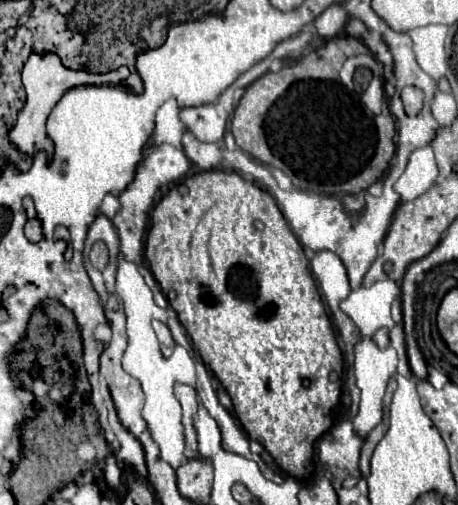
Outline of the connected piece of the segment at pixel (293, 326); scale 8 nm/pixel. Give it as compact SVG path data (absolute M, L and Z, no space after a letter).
M220 169L200 171L168 191L168 195L154 207L154 211L150 215L150 223L152 225L148 229L144 253L150 263L152 275L160 283L162 293L170 301L172 309L178 313L180 323L186 327L188 335L192 337L196 351L202 355L204 363L214 371L214 375L220 379L220 383L226 387L228 395L232 397L234 413L236 413L238 421L242 423L244 431L250 435L250 439L256 439L266 447L266 451L276 459L276 463L282 471L286 471L288 475L294 475L294 477L310 475L314 469L314 463L310 463L314 459L314 441L332 427L330 411L338 405L338 399L342 393L342 353L338 349L338 343L336 343L336 337L332 331L332 323L326 315L318 289L310 275L308 259L302 251L302 245L298 243L298 239L294 237L290 227L286 225L276 201L272 199L272 195L268 191L256 187L252 181L246 181L244 177L240 177L234 171L232 173L220 171Z

